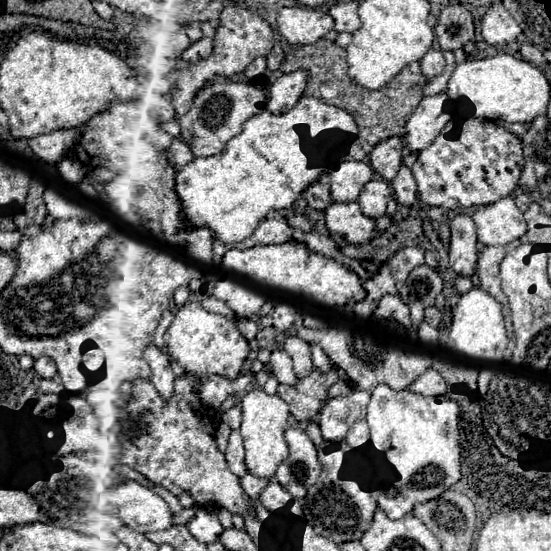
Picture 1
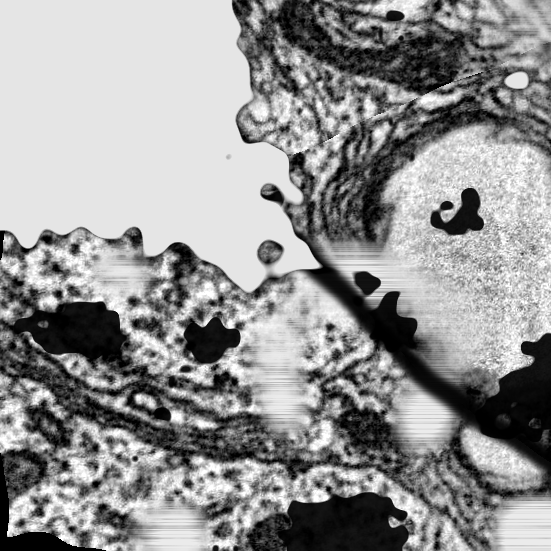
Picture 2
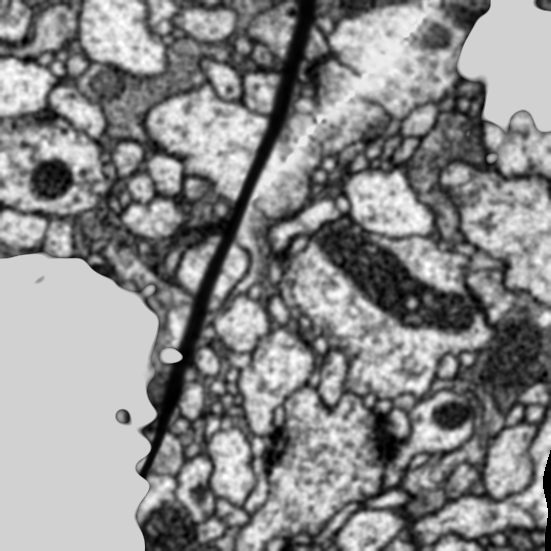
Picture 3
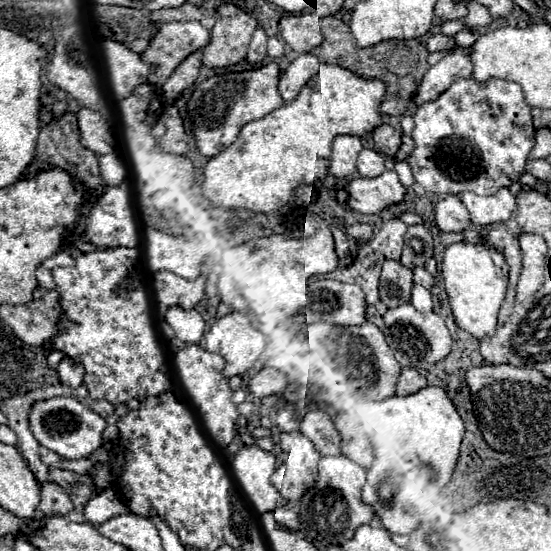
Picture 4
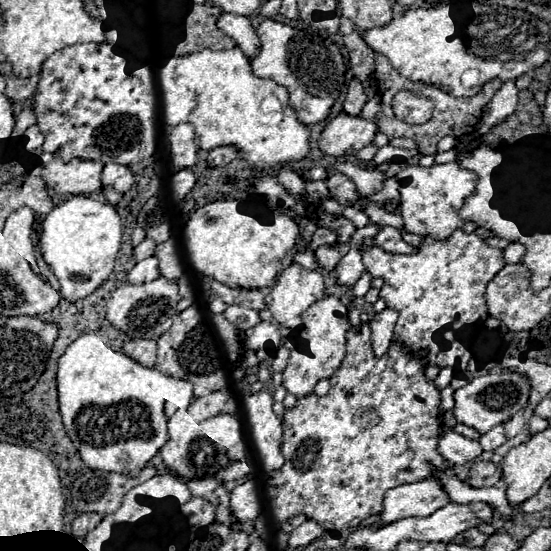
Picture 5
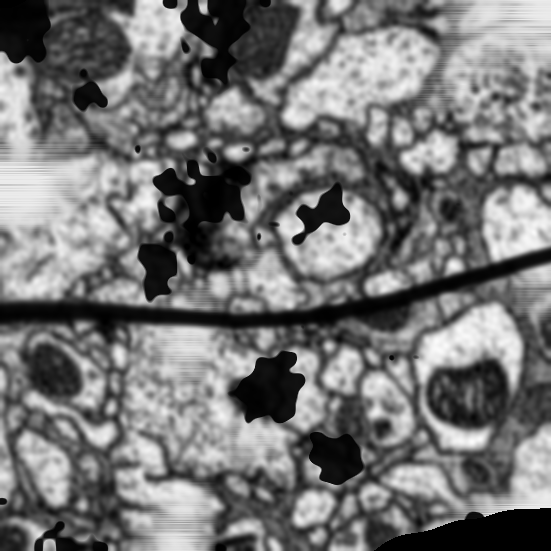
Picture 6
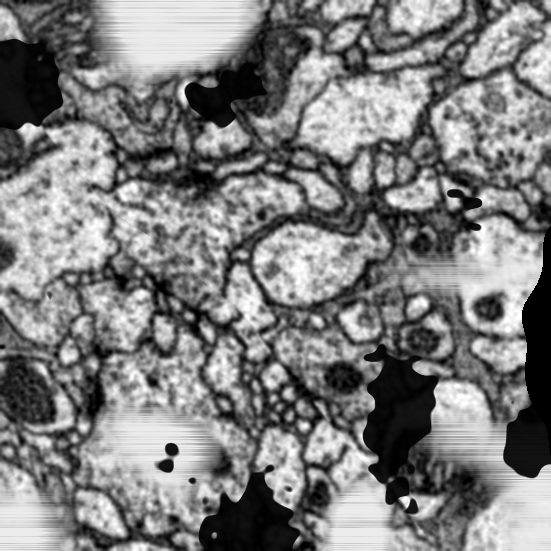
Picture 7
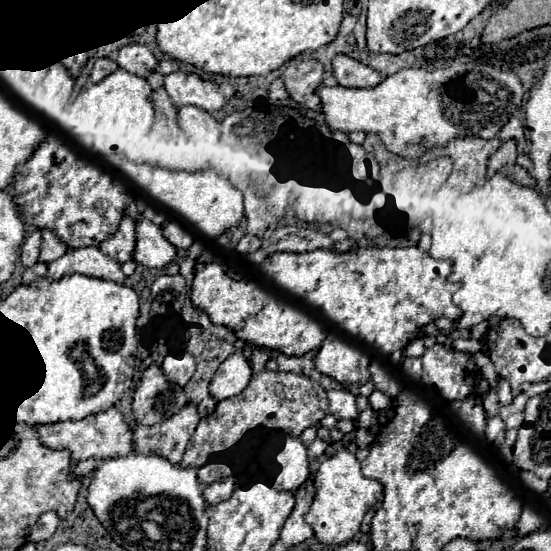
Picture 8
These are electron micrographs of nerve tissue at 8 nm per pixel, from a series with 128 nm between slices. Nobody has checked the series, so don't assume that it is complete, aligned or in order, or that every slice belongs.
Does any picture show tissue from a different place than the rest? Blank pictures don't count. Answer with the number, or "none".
2

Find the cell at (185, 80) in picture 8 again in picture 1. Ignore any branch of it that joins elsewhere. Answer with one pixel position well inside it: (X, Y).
(298, 25)

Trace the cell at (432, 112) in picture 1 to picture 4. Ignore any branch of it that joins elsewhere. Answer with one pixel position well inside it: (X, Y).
(458, 66)

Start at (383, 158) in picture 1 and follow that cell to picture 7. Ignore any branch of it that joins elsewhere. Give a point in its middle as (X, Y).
(406, 170)

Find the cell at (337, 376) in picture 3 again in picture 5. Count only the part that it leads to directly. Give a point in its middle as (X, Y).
(381, 326)

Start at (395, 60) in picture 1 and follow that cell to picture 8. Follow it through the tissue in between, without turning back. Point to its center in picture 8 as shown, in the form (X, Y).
(122, 108)

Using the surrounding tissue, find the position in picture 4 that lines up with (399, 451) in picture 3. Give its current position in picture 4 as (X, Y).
(112, 463)

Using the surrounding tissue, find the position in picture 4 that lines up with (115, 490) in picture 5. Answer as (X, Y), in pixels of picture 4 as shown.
(413, 546)

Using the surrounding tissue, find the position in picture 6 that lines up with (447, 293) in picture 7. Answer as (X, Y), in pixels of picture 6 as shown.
(479, 256)

